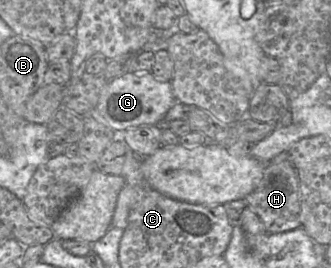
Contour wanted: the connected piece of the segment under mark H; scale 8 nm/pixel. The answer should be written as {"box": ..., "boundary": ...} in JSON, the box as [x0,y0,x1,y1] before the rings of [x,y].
{"box":[245,152,301,234],"boundary":[[[288,152],[281,153],[265,164],[263,178],[245,202],[259,217],[269,234],[283,233],[301,227],[298,170],[288,159]]]}

